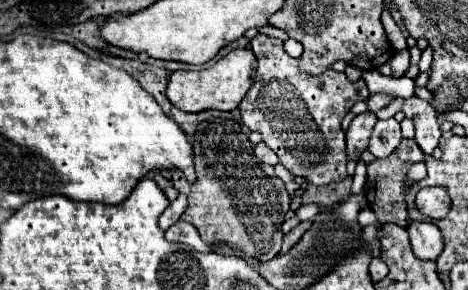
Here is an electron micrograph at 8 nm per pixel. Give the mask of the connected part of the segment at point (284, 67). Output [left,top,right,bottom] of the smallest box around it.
[239,34,369,186]

